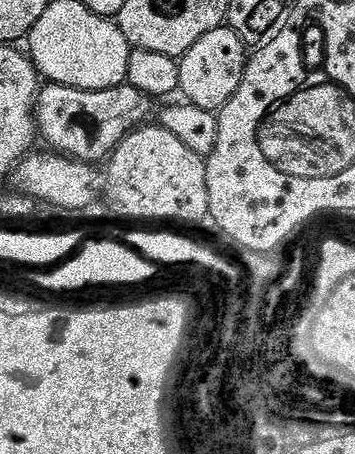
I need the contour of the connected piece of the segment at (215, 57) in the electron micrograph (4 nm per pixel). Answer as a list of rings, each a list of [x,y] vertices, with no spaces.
[[[227,25],[218,27],[214,32],[206,32],[206,36],[202,36],[202,40],[198,40],[198,44],[179,59],[179,93],[185,94],[191,105],[218,112],[230,101],[234,92],[238,92],[248,59],[244,42]]]

